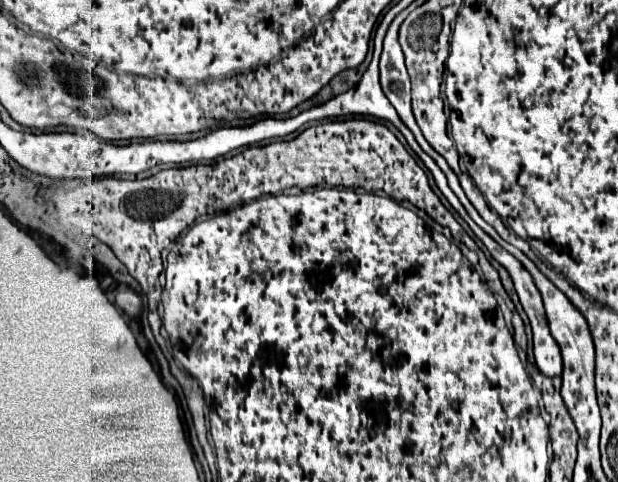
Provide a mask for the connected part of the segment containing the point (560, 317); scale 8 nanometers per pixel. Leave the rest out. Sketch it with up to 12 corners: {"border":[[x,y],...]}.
{"border":[[517,247],[563,355],[561,397],[579,437],[601,425],[595,347],[581,311]]}

